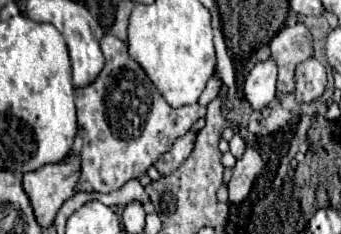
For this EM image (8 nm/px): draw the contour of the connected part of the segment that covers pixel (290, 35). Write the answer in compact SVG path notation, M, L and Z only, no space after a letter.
M297 22L291 26L283 26L281 32L271 40L271 56L275 58L279 66L279 80L277 90L281 94L293 92L295 80L295 66L299 62L305 62L313 54L313 40L305 24Z

